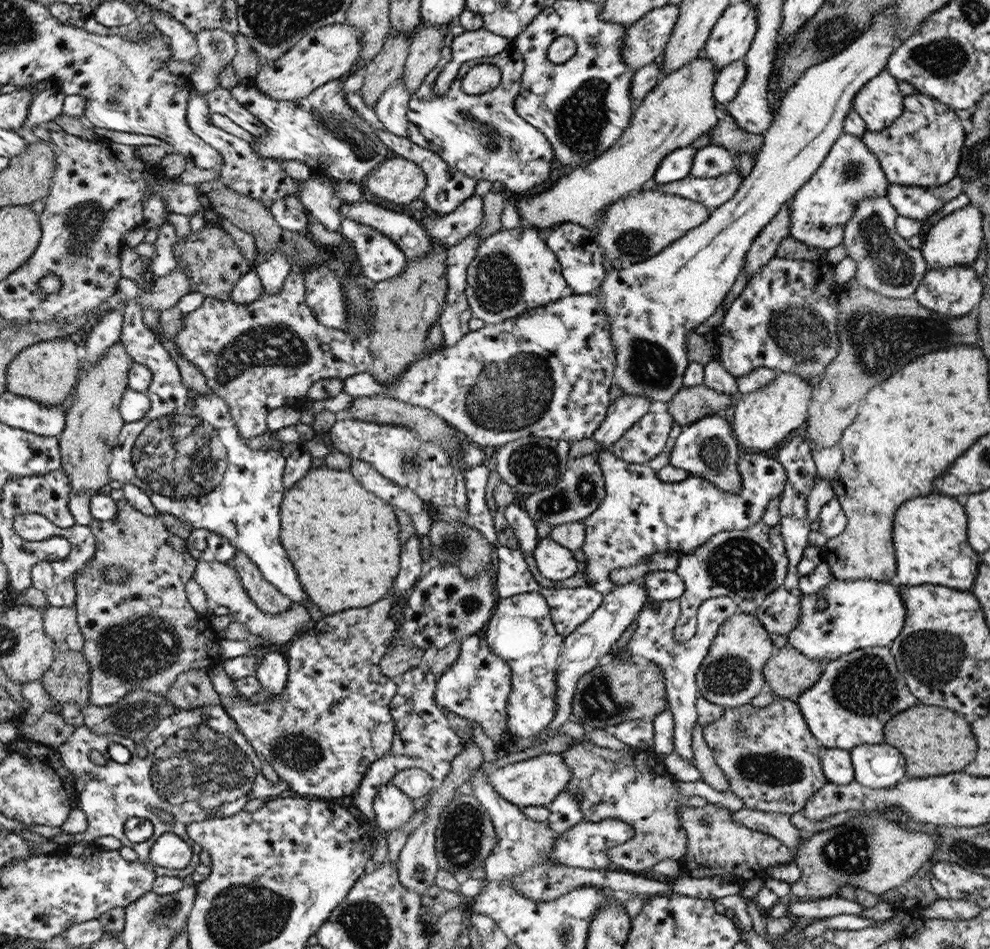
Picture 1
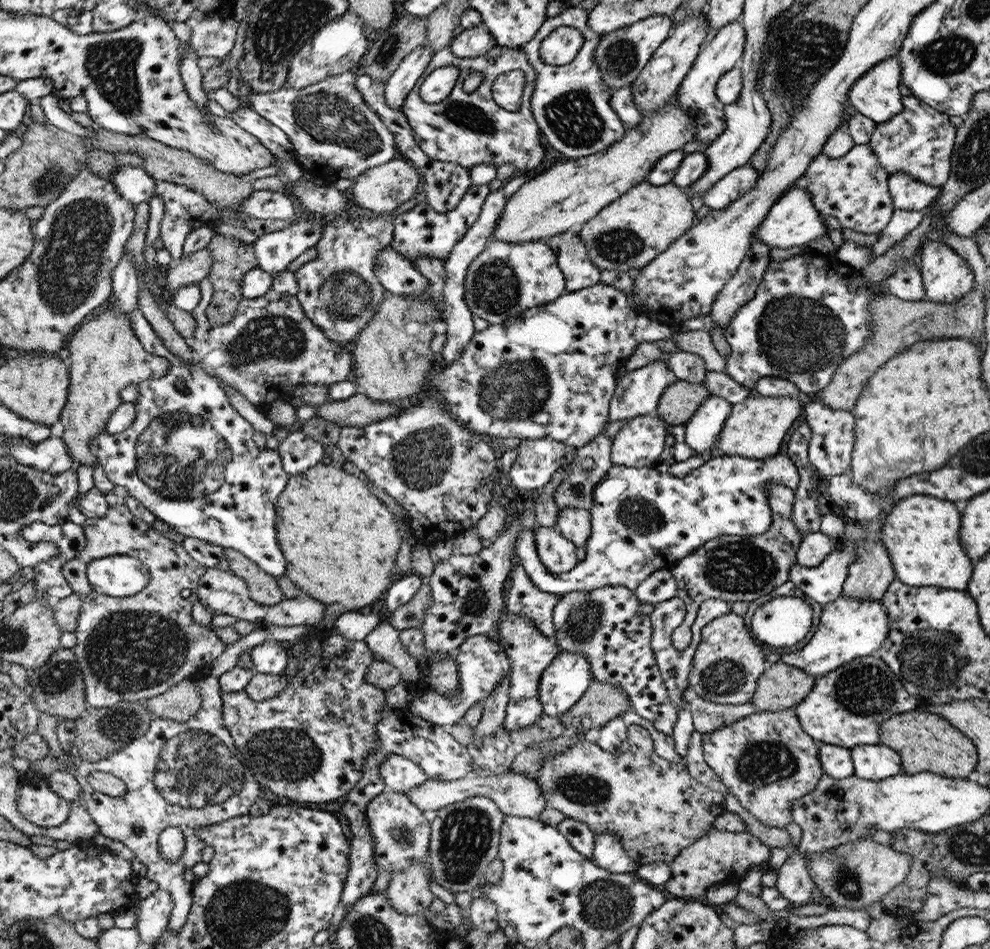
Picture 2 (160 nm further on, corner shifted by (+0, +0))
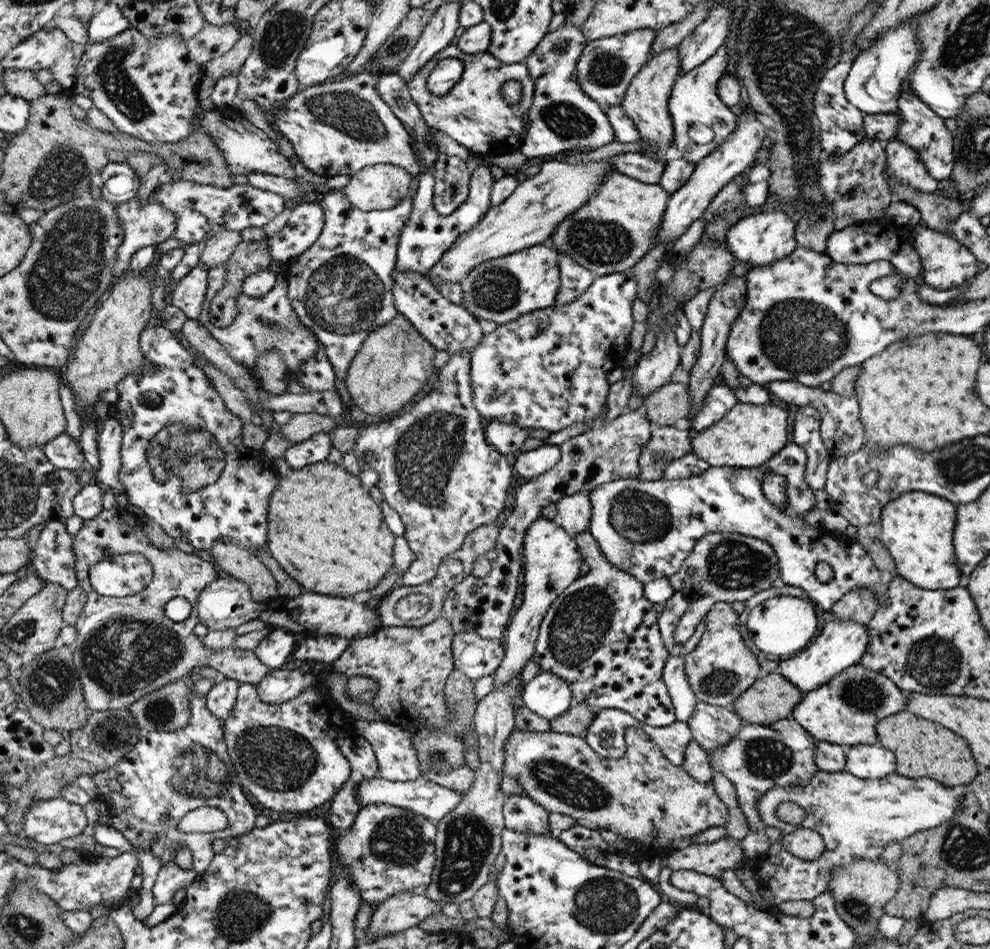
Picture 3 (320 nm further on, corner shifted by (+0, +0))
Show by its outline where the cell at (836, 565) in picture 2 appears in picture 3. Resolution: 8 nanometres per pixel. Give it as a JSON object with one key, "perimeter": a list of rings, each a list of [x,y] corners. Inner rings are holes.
{"perimeter":[[[786,443],[774,456],[764,464],[752,468],[733,468],[728,466],[711,466],[700,476],[690,476],[678,480],[640,480],[638,478],[619,478],[606,484],[592,488],[586,493],[591,502],[591,519],[589,531],[598,541],[600,550],[620,570],[631,574],[642,584],[652,583],[664,577],[672,576],[688,555],[694,545],[705,534],[715,532],[735,532],[744,536],[767,542],[779,560],[779,579],[784,585],[800,588],[808,593],[823,611],[831,611],[834,604],[846,593],[864,588],[870,589],[880,605],[886,604],[888,599],[888,582],[882,578],[882,571],[876,568],[872,557],[856,540],[846,534],[841,539],[837,532],[829,531],[824,525],[811,527],[805,523],[805,514],[816,508],[815,492],[808,488],[805,479],[807,469],[807,454],[802,447],[794,443]],[[768,474],[779,474],[785,478],[785,495],[787,505],[785,509],[772,504],[763,491],[762,483]],[[826,562],[832,567],[833,578],[829,582],[820,582],[816,577],[816,564]]]}

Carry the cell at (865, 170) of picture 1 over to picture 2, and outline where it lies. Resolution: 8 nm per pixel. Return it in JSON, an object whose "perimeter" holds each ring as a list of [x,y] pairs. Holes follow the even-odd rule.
{"perimeter":[[[795,188],[788,190],[782,195],[769,210],[765,219],[754,229],[754,238],[752,242],[764,243],[772,248],[794,248],[803,246],[822,238],[822,236],[830,236],[830,229],[825,223],[826,214],[820,212],[814,206],[811,194],[805,188]]]}

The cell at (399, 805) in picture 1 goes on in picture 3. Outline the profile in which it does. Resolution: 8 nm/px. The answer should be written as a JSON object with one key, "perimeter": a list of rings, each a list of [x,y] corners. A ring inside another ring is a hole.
{"perimeter":[[[367,804],[358,811],[356,822],[350,830],[335,828],[334,836],[337,836],[337,858],[340,866],[338,871],[340,873],[340,868],[346,867],[353,886],[362,893],[361,904],[371,904],[374,908],[390,898],[393,893],[403,890],[409,890],[412,894],[425,894],[435,866],[436,835],[437,825],[414,811],[389,804]]]}

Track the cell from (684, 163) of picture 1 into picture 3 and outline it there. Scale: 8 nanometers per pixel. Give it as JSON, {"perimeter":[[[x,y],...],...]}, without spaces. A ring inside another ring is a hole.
{"perimeter":[[[642,153],[618,154],[609,158],[609,161],[619,174],[640,180],[648,185],[659,184],[666,170],[666,163]]]}

